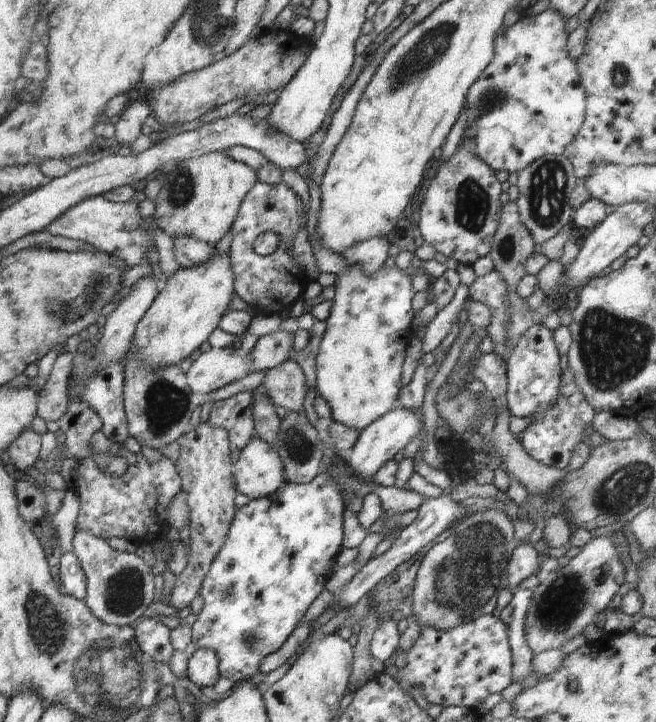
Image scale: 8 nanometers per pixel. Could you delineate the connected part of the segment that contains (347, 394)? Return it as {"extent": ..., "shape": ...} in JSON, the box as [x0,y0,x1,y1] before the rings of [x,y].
{"extent":[316,264,415,431],"shape":[[[396,264],[392,268],[384,268],[382,266],[373,275],[366,275],[365,271],[358,265],[348,265],[342,270],[342,274],[337,276],[337,282],[334,284],[336,294],[335,298],[331,302],[331,311],[329,317],[326,319],[326,330],[320,342],[318,355],[316,357],[316,390],[317,394],[329,402],[334,422],[340,423],[345,427],[356,429],[357,431],[364,430],[370,423],[382,418],[387,412],[390,412],[395,408],[396,400],[400,391],[400,378],[402,378],[402,363],[404,362],[405,351],[408,347],[411,339],[414,337],[414,330],[412,328],[412,321],[414,320],[415,313],[413,312],[413,306],[411,305],[414,291],[411,283],[411,278],[403,276],[401,269],[397,268]]]}

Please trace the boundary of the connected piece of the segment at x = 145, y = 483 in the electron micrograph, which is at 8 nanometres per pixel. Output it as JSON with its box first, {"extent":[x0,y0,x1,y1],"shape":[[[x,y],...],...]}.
{"extent":[69,431,182,545],"shape":[[[101,431],[92,435],[89,444],[96,453],[106,452],[114,454],[115,457],[123,456],[127,467],[124,474],[113,477],[102,474],[102,470],[90,457],[78,461],[76,476],[69,483],[69,488],[76,491],[79,496],[79,515],[76,521],[75,534],[76,531],[86,531],[99,539],[108,540],[114,536],[114,538],[126,538],[126,540],[138,545],[152,544],[154,540],[159,540],[160,534],[168,526],[167,506],[172,502],[176,492],[180,492],[180,488],[182,488],[177,466],[166,457],[160,463],[150,465],[142,454],[130,453],[122,443],[115,443]]]}

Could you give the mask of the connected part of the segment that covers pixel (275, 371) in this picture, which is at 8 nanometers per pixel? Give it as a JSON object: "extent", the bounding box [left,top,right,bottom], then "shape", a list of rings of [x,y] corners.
{"extent":[262,361,306,413],"shape":[[[284,361],[280,366],[269,370],[262,385],[277,406],[295,413],[303,412],[306,377],[296,361]]]}

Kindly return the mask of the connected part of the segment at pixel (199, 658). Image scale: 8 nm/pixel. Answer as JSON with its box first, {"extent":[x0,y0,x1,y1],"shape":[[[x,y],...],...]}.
{"extent":[187,648,220,689],"shape":[[[199,648],[193,651],[187,664],[187,677],[199,689],[214,686],[220,679],[218,657],[214,651]]]}

